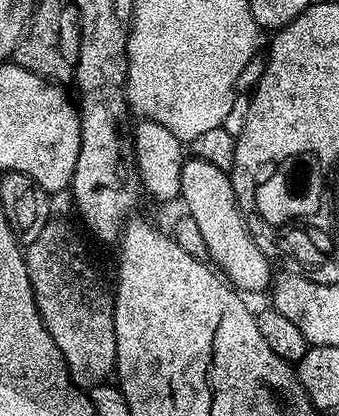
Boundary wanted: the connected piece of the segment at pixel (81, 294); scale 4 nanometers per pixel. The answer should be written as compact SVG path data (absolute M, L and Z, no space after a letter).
M49 219L46 227L42 227L38 239L34 239L34 243L26 246L24 262L30 275L30 283L34 287L34 299L42 315L42 323L46 331L50 331L50 339L54 339L58 351L62 351L72 382L87 391L94 385L105 384L106 379L113 376L116 367L116 336L112 314L114 297L109 286L108 289L104 286L104 281L100 278L100 273L96 270L83 239L80 238L81 230L79 228L76 230L68 221L56 220Z

